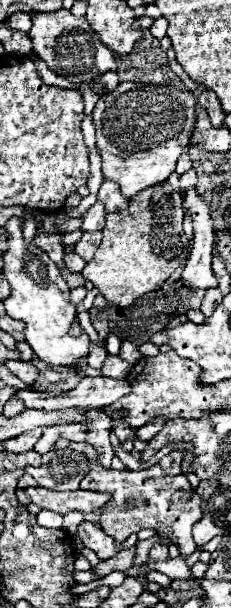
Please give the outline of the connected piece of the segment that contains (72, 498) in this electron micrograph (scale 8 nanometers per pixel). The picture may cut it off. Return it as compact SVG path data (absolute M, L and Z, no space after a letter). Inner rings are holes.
M28 487L26 495L36 503L40 509L48 509L60 515L66 515L70 511L100 511L108 501L108 493L98 493L98 491L50 491L42 487Z

